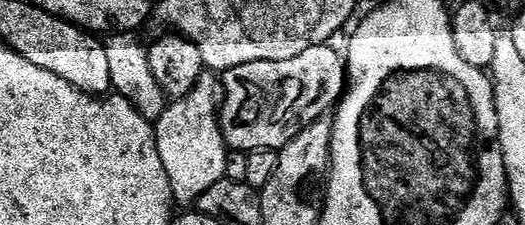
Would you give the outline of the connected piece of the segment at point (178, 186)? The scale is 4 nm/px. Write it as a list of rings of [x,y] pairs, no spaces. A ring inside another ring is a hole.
[[[206,70],[202,74],[191,94],[172,101],[166,107],[165,113],[155,121],[155,129],[159,156],[173,187],[173,199],[178,205],[196,205],[197,199],[207,194],[215,182],[226,179],[230,153],[225,135],[221,133],[219,80],[212,71]]]

